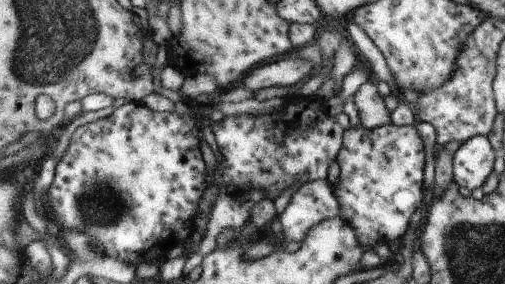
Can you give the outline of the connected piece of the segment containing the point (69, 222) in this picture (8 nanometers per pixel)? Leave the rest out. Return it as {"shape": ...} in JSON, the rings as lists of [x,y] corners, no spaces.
{"shape":[[[139,100],[118,107],[109,117],[78,127],[49,187],[49,201],[57,216],[56,226],[88,234],[105,250],[105,256],[127,263],[167,260],[172,248],[185,246],[207,189],[208,166],[200,148],[200,132],[190,115],[150,110]]]}

